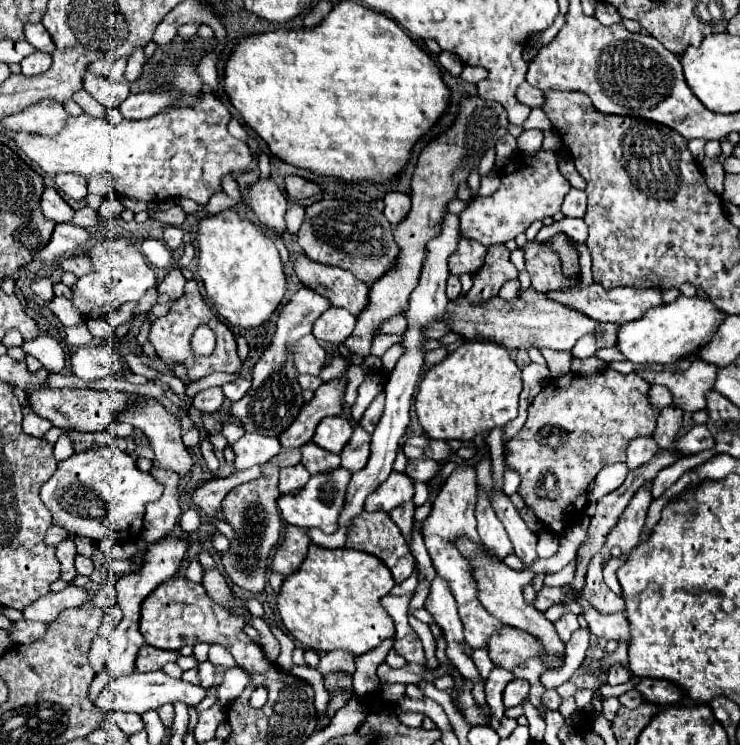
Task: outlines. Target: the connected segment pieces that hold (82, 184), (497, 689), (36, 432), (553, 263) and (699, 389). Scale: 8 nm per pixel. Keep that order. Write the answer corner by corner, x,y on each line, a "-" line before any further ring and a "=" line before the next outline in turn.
63,173
63,175
55,177
55,183
57,183
59,191
63,191
67,197
71,197
75,201
81,201
87,197
87,179
85,177
=
495,667
495,669
491,671
491,677
489,677
487,683
485,683
485,699
487,699
489,707
491,707
491,711
495,713
495,717
491,719
491,727
493,727
493,729
499,727
499,721
501,721
501,717
503,717
503,713
505,713
503,703
501,703
501,693
503,693
507,681
511,681
511,679
513,679
513,675
511,675
509,671
=
27,413
27,415
23,417
21,427
23,427
23,433
27,433
27,435
31,435
31,437
39,437
39,439
41,439
41,437
49,431
51,423
49,423
47,419
43,419
43,417
39,417
39,415
35,415
35,413
=
527,241
521,251
525,253
525,269
531,275
531,287
539,293
547,293
551,289
573,287
581,281
581,277
567,277
561,267
559,253
553,251
547,243
=
695,359
687,371
653,371
653,369
635,369
635,373
647,383
659,383
669,389
673,395
673,405
685,413
695,413
703,409
703,393
713,389
717,369
705,361

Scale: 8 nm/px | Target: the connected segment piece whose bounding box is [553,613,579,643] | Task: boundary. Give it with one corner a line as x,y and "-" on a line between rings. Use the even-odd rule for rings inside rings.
567,613
557,620
557,623
553,623
557,627
557,635
561,637
563,643
569,641
569,637
573,635
573,631
579,627
579,621
577,621
577,615
575,613

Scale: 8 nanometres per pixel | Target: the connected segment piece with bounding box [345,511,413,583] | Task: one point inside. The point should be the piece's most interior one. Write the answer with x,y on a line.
375,533

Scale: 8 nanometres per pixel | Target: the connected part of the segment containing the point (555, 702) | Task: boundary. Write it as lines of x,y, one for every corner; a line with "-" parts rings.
543,691
543,695
541,695
541,703
543,703
545,709
549,709
549,711
557,711
559,705
561,705
561,697
559,697
555,691

